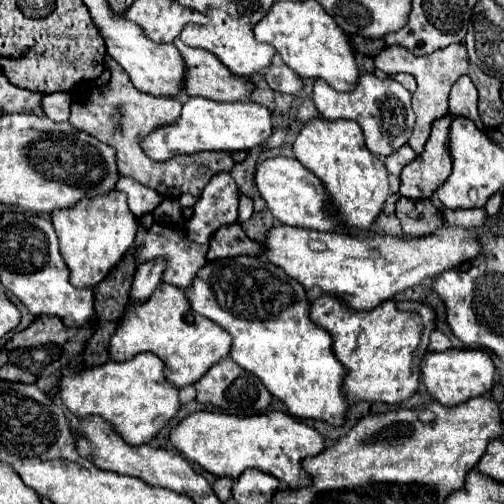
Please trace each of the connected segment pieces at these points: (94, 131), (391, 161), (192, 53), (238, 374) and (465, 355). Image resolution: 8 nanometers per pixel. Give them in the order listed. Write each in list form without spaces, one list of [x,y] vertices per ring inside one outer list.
[[[107,60],[107,66],[111,68],[111,80],[105,86],[93,88],[87,102],[79,104],[73,102],[71,104],[71,118],[69,122],[83,132],[89,132],[91,136],[95,136],[97,140],[101,140],[103,144],[109,144],[117,150],[117,166],[121,176],[129,176],[137,182],[141,182],[143,186],[159,192],[163,198],[179,198],[181,194],[189,192],[195,198],[201,198],[203,188],[207,186],[209,178],[219,174],[219,172],[231,172],[231,168],[235,166],[231,154],[225,151],[205,151],[194,155],[175,155],[165,162],[157,162],[151,160],[141,144],[139,138],[147,136],[149,132],[163,128],[167,124],[177,122],[177,118],[181,116],[181,108],[183,102],[181,100],[169,100],[169,98],[157,98],[157,96],[147,96],[145,92],[139,92],[127,72],[115,62],[115,60]]]
[[[405,146],[405,148],[401,148],[401,150],[397,150],[397,152],[393,152],[393,156],[389,156],[387,160],[385,160],[385,166],[387,166],[387,170],[393,174],[393,176],[401,176],[401,170],[409,164],[409,162],[413,162],[415,160],[415,152],[409,148],[409,146]]]
[[[179,38],[173,42],[177,46],[177,50],[181,52],[181,56],[187,62],[187,74],[185,74],[185,92],[189,96],[203,96],[215,102],[239,102],[251,96],[253,92],[253,82],[251,78],[243,78],[243,76],[235,76],[229,72],[229,68],[209,50],[203,48],[191,48],[185,46]]]
[[[225,358],[217,362],[213,368],[209,368],[207,374],[195,384],[195,388],[197,388],[197,402],[233,410],[235,414],[261,414],[273,400],[271,392],[261,384],[261,380],[251,372],[243,370],[241,366],[233,364],[231,358]]]
[[[451,348],[445,352],[429,352],[421,364],[421,372],[427,392],[443,406],[457,406],[469,398],[491,394],[495,380],[495,364],[491,354],[481,348]]]

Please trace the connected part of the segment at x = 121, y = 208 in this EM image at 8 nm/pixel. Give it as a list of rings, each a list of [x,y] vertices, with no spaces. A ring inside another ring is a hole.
[[[119,190],[109,192],[109,196],[97,196],[97,200],[81,200],[81,204],[75,204],[73,208],[67,208],[67,210],[51,212],[51,220],[53,220],[55,232],[59,236],[63,260],[65,260],[69,272],[71,272],[69,280],[77,288],[89,288],[89,286],[99,284],[123,260],[127,250],[133,248],[135,234],[137,234],[137,228],[139,228],[137,218],[131,214],[131,210],[127,206],[127,196]]]

